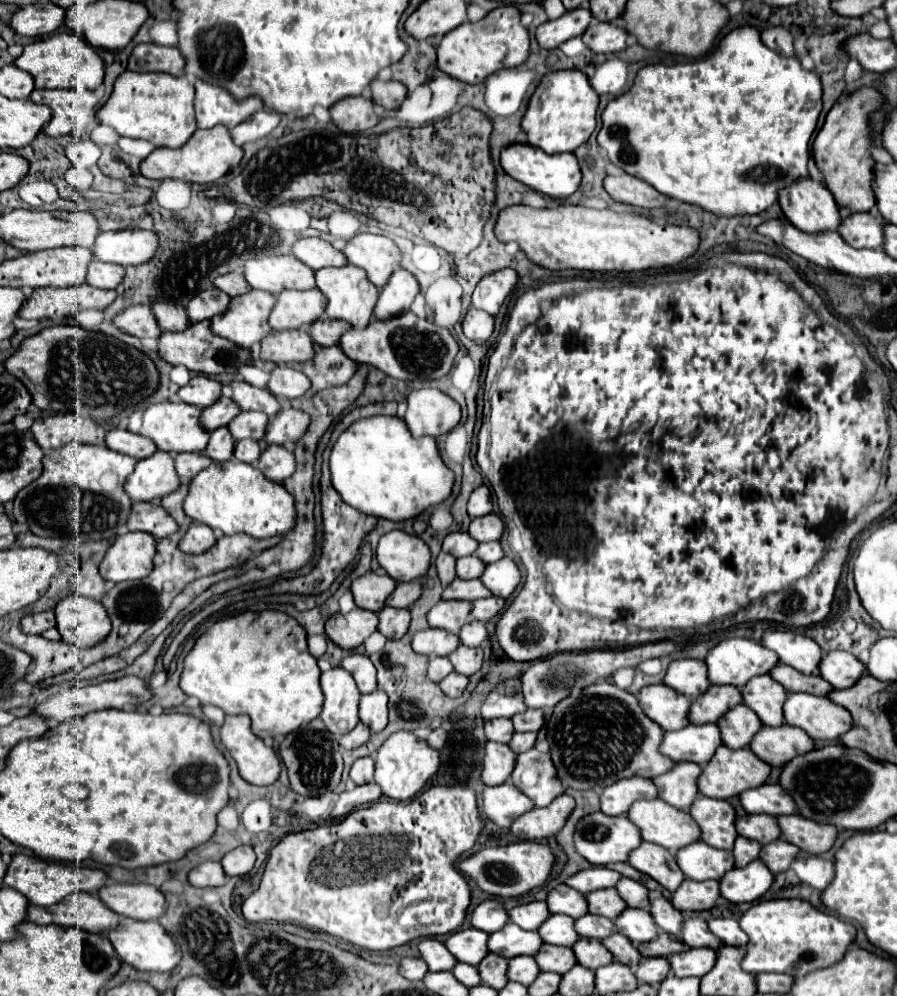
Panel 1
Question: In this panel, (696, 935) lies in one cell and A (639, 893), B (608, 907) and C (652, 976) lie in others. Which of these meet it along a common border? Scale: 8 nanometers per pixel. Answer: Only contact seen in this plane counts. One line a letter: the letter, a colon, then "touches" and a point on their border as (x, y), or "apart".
A: apart
B: apart
C: apart

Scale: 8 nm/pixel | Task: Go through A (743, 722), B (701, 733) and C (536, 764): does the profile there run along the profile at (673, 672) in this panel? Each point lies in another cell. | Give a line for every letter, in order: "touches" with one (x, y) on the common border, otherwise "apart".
A: apart
B: apart
C: apart

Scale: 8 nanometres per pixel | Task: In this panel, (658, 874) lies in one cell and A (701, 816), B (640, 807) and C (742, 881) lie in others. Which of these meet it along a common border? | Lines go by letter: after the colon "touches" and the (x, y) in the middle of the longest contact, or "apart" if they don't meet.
A: apart
B: touches (660, 845)
C: apart

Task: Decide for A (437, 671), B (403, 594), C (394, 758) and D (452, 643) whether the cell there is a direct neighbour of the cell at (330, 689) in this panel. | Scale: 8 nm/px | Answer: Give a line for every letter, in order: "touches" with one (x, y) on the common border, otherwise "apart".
A: apart
B: apart
C: apart
D: apart

